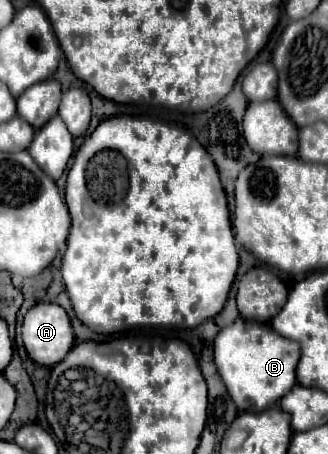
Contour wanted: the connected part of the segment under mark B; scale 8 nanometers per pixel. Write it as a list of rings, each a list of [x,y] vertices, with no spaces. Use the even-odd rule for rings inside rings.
[[[239,317],[217,333],[213,349],[217,371],[241,411],[249,411],[253,405],[257,411],[263,411],[273,401],[277,403],[295,385],[295,369],[301,355],[299,345],[297,341],[281,337],[265,323],[253,323]]]

